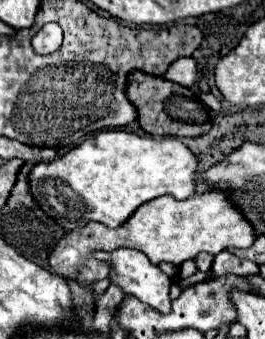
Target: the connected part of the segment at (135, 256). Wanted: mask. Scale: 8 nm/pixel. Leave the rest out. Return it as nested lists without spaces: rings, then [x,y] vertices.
[[[119,248],[115,252],[95,252],[95,258],[111,262],[113,272],[111,272],[109,278],[115,284],[119,284],[125,290],[125,294],[133,294],[143,304],[159,310],[161,314],[169,314],[171,312],[169,290],[171,290],[173,280],[167,274],[163,274],[155,264],[151,264],[151,260],[147,260],[147,256],[143,256],[143,252],[135,252],[135,250],[129,250],[129,248]]]

